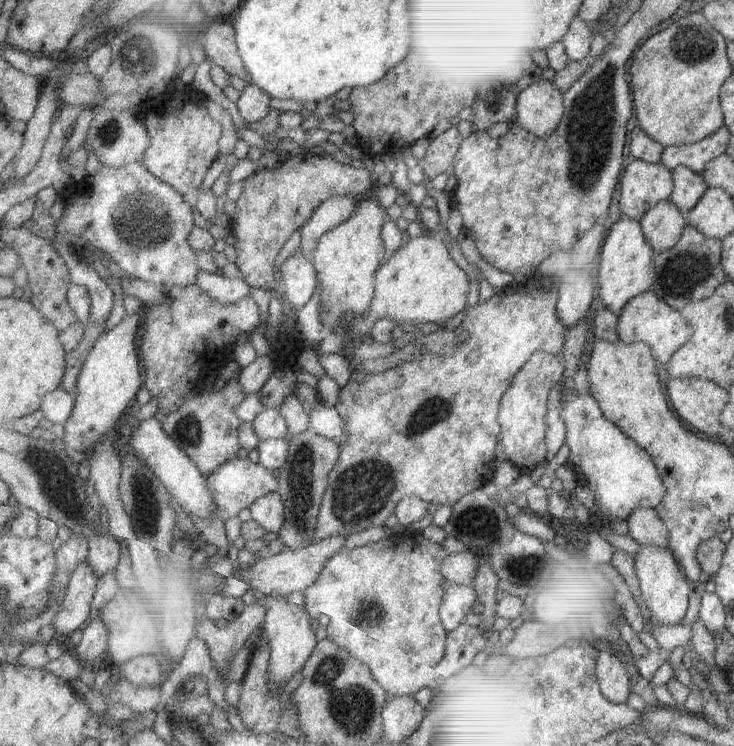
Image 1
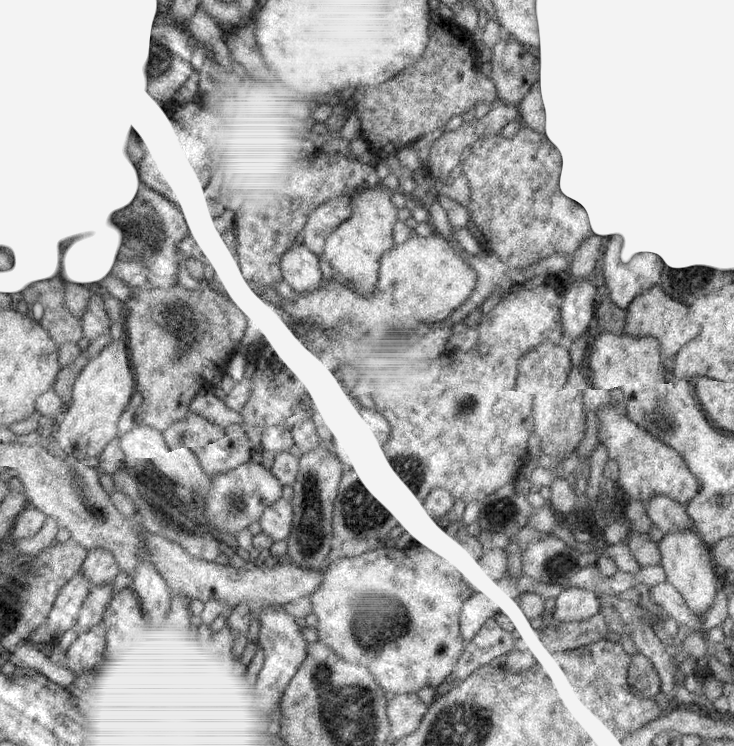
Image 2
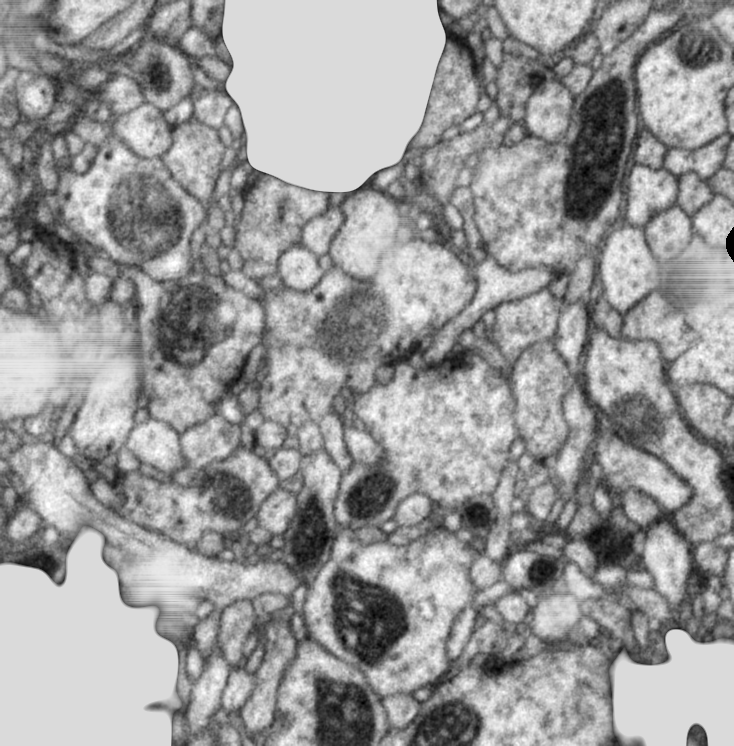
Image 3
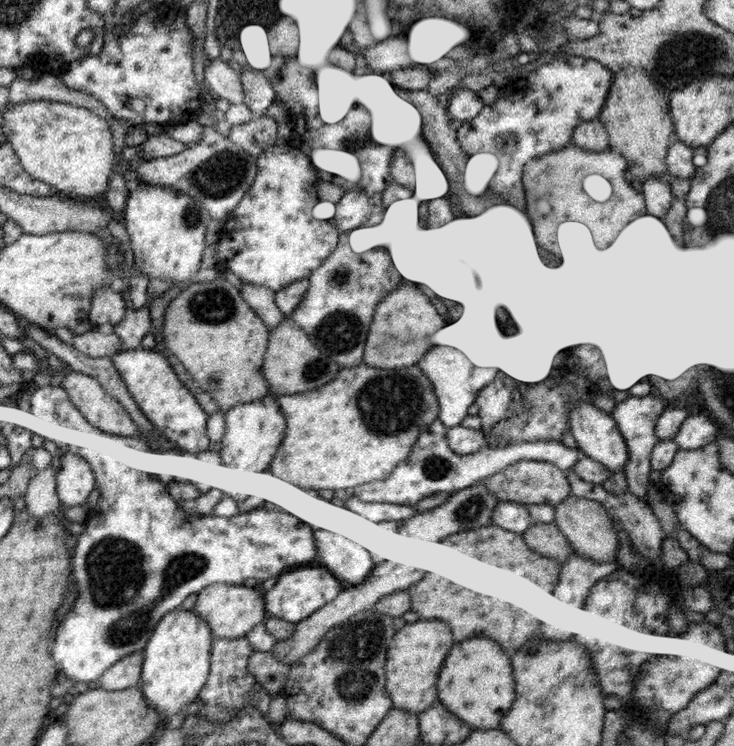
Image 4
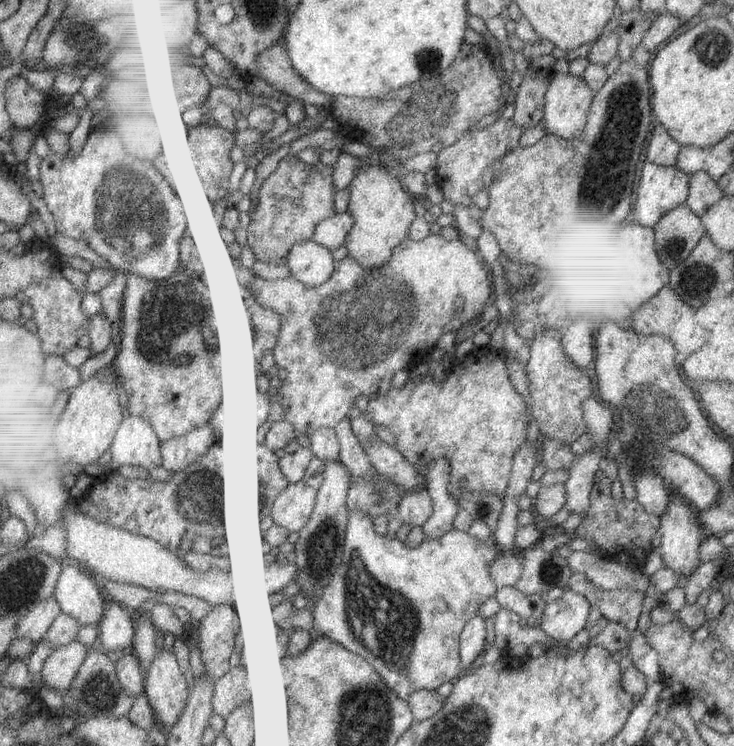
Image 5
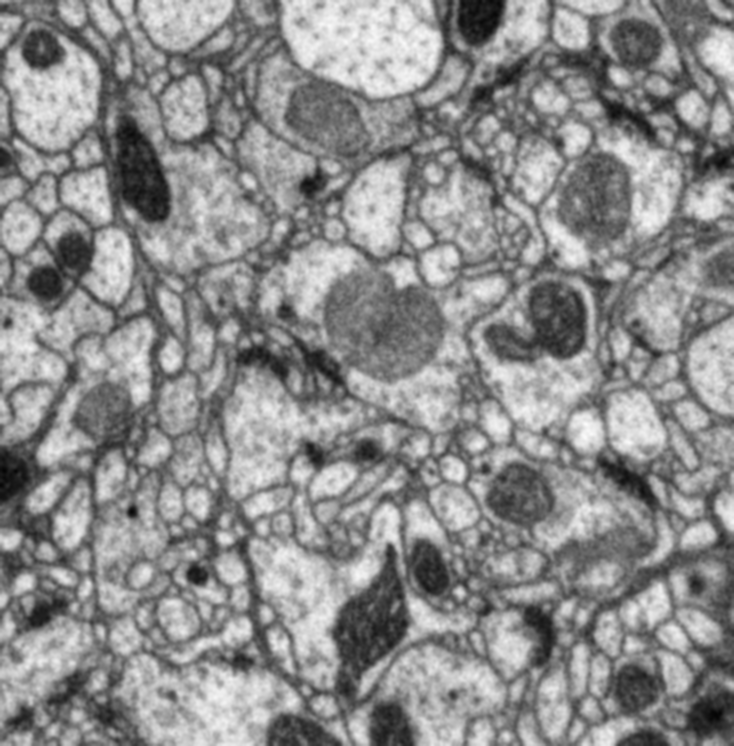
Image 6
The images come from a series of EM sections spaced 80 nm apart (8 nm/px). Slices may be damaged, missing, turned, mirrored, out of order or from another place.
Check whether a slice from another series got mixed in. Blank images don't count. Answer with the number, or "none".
4

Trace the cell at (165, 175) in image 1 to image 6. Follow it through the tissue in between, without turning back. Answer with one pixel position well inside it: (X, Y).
(536, 160)

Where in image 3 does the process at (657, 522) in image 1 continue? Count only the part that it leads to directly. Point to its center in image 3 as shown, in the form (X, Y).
(638, 508)

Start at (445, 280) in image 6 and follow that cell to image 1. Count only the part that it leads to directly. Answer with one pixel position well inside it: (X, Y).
(300, 281)

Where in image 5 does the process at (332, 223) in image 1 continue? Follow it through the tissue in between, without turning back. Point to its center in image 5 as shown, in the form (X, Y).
(333, 232)

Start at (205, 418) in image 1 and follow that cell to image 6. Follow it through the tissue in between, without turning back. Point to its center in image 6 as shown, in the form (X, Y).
(536, 447)

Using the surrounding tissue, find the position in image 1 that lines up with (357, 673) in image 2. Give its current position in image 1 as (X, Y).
(360, 674)

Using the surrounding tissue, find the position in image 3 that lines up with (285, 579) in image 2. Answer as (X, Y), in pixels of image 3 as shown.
(283, 574)

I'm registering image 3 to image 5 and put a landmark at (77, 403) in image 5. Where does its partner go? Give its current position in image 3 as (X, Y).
(92, 400)

